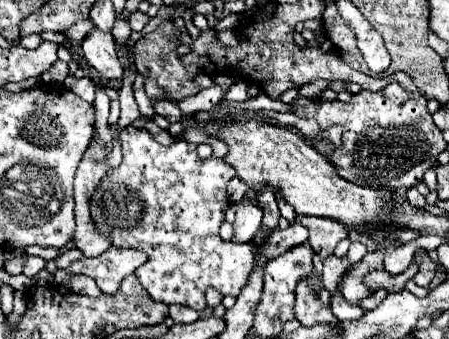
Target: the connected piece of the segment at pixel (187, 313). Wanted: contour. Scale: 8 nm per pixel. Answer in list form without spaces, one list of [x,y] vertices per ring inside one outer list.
[[[171,305],[169,307],[169,317],[174,319],[176,323],[190,323],[201,317],[201,311],[195,311],[191,307],[185,305]]]

